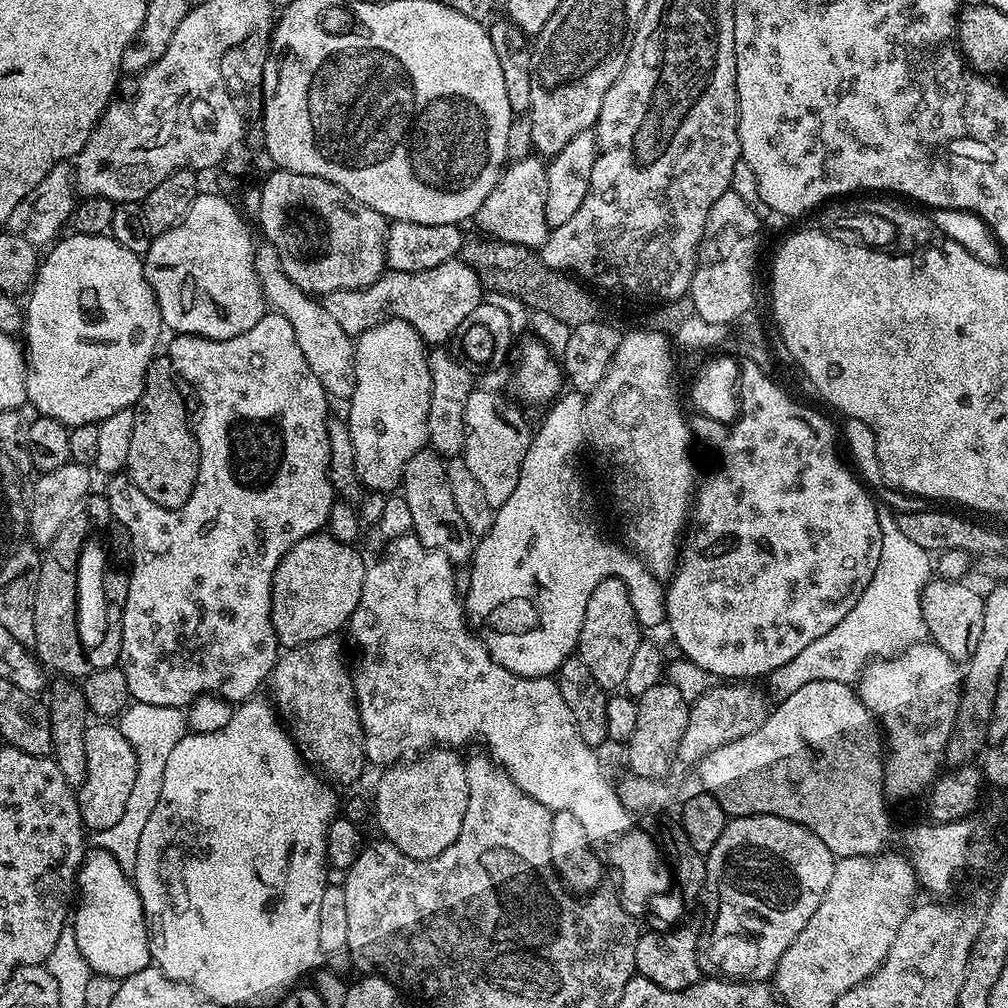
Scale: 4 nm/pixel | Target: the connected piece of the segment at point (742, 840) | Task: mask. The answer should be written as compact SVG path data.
M737 816L729 819L722 830L722 838L714 842L706 859L708 882L720 887L721 907L719 919L710 922L712 933L708 936L707 951L700 958L701 973L745 982L767 981L775 973L776 963L790 942L794 942L794 938L802 934L806 922L814 918L814 910L818 910L826 890L830 890L830 878L834 878L837 857L822 842L822 838L798 822L790 822L781 816Z

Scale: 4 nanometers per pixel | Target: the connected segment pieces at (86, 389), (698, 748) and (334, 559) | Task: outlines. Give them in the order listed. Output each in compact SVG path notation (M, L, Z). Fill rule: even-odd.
M71 234L65 238L57 239L47 249L46 255L41 259L39 268L36 269L36 280L27 293L28 308L26 304L26 333L28 332L28 348L26 344L26 375L24 381L28 387L27 403L33 404L35 410L41 416L49 416L58 422L62 422L69 429L77 428L83 424L99 424L100 421L110 418L110 414L118 414L118 410L132 408L140 400L144 389L146 370L150 362L157 355L156 343L160 340L162 333L162 321L160 318L160 307L156 296L152 293L150 282L144 277L144 262L141 257L136 256L126 246L122 246L111 235L103 236L81 236Z
M716 682L713 683L698 699L691 701L686 722L686 734L682 734L682 742L678 742L676 760L679 763L699 765L706 754L718 750L718 746L726 746L762 726L770 711L769 697L763 691L752 688L748 682Z
M317 534L302 538L278 562L272 579L272 625L276 631L277 641L285 649L314 642L323 636L336 636L343 624L352 619L354 610L362 598L362 582L366 571L366 560L360 557L359 547L339 544L333 536Z

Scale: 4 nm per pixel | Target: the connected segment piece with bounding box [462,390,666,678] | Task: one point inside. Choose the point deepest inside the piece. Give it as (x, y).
(532, 575)

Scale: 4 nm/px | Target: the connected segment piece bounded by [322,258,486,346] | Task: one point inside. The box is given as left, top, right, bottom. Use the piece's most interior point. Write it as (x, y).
(435, 301)

